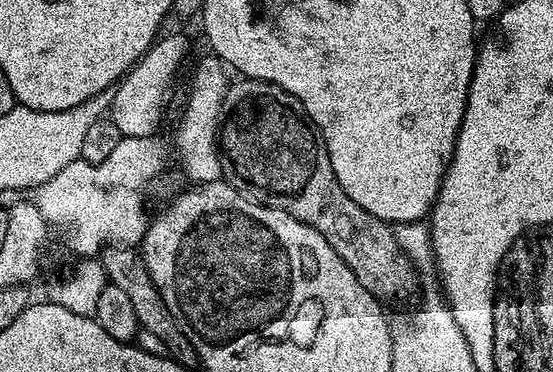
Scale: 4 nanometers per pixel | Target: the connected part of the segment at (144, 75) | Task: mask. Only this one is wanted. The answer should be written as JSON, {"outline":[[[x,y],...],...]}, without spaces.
{"outline":[[[161,34],[148,52],[129,69],[127,75],[116,84],[110,95],[112,111],[110,117],[118,125],[121,136],[146,138],[157,134],[156,126],[164,115],[164,102],[168,99],[168,90],[188,55],[188,39],[184,35]]]}

